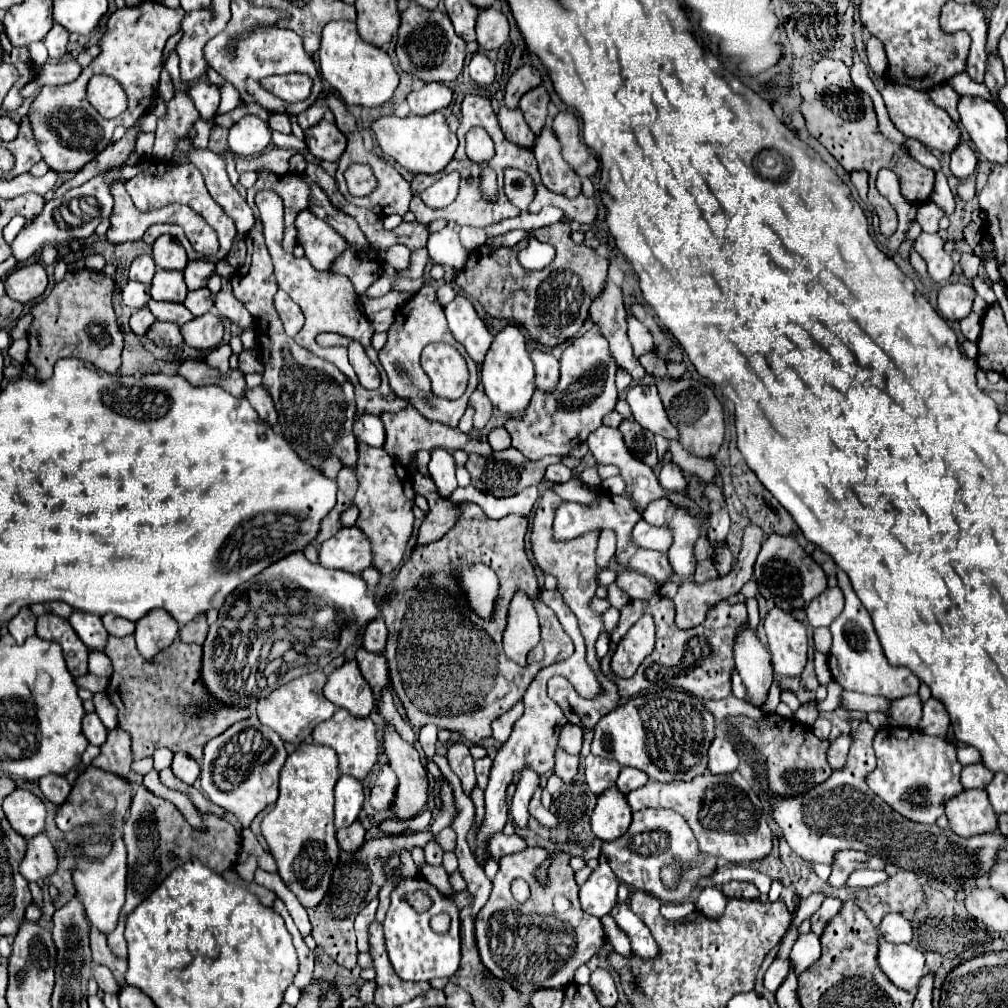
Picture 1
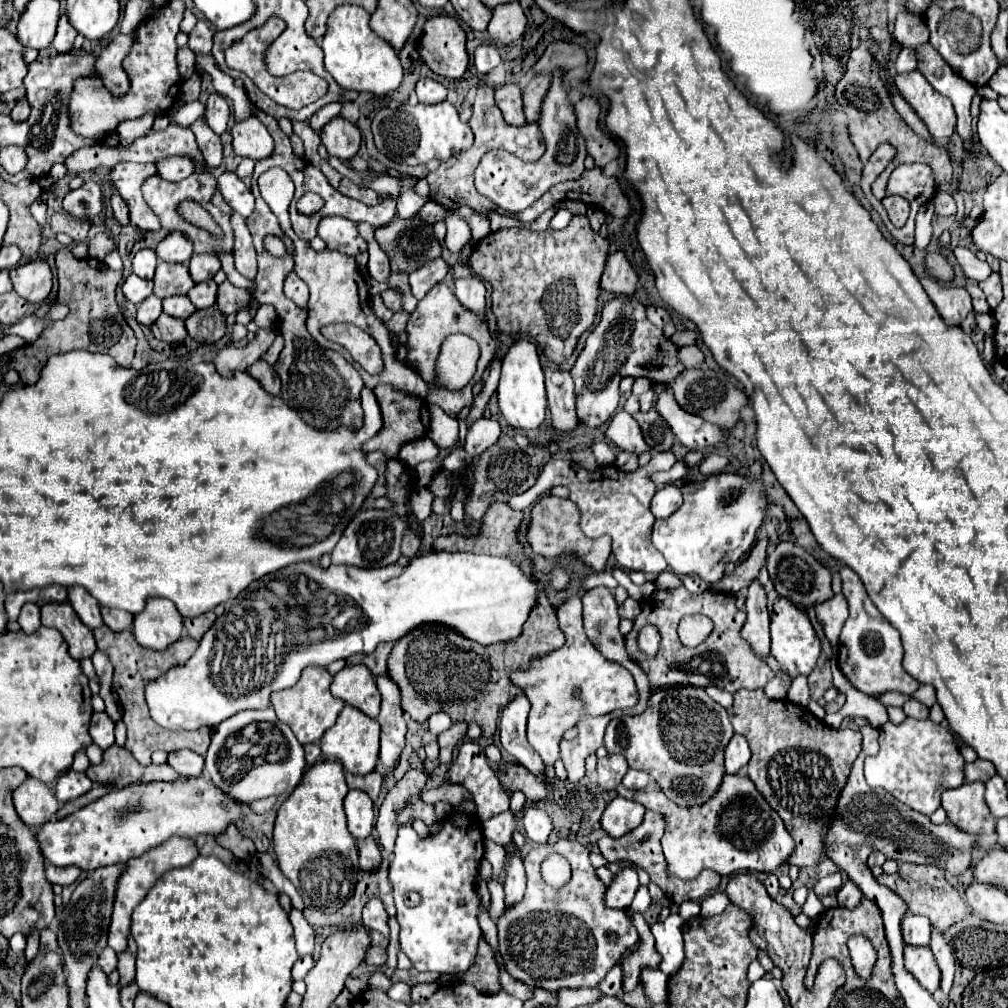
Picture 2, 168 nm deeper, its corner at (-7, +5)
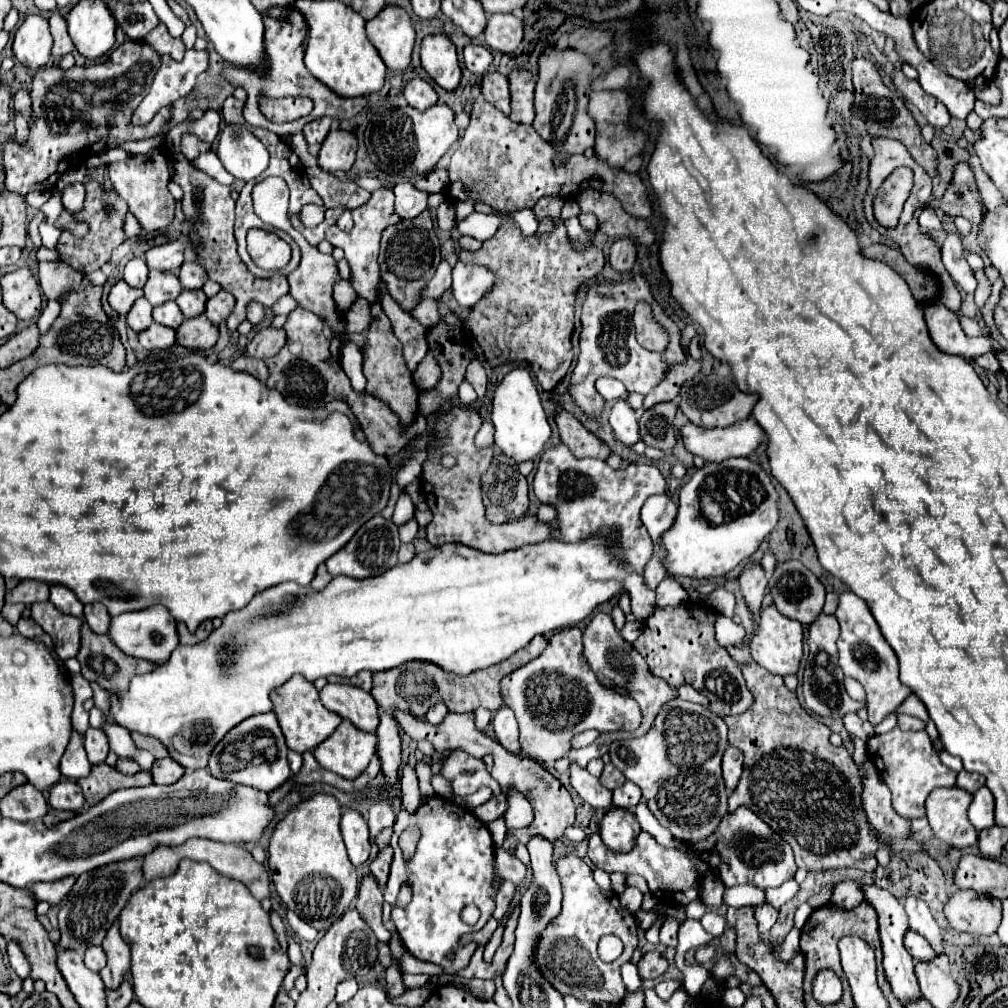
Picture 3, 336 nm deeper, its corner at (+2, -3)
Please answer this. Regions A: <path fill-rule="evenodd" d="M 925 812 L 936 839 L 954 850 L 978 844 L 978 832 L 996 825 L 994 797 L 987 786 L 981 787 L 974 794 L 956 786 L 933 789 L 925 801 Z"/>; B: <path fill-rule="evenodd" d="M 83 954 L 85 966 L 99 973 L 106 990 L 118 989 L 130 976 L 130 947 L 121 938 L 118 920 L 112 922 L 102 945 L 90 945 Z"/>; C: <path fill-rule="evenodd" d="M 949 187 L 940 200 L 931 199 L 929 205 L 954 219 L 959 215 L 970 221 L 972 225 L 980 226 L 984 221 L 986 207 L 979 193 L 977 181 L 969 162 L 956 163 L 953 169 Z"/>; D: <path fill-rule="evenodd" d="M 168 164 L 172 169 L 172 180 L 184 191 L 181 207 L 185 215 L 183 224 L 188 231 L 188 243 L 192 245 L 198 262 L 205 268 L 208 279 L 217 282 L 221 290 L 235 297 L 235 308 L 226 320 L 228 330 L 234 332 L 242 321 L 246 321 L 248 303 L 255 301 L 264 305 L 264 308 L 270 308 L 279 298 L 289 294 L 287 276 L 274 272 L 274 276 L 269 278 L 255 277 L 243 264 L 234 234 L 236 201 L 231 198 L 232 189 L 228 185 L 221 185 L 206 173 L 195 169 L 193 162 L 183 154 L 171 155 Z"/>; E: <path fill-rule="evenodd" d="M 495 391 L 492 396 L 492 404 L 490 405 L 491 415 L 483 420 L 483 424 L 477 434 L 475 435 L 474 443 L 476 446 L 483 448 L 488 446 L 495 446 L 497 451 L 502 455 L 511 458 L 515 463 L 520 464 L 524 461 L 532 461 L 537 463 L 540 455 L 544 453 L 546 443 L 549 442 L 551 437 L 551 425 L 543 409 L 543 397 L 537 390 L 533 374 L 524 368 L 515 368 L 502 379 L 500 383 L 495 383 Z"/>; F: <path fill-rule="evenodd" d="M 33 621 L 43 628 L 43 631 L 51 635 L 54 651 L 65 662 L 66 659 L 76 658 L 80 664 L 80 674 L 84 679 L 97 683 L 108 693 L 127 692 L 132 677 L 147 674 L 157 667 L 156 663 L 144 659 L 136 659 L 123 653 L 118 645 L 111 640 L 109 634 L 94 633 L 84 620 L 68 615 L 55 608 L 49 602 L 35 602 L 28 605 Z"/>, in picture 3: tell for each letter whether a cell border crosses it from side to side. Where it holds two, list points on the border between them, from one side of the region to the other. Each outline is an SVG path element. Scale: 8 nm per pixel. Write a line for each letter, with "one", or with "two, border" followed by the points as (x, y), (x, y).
A: two, border (973, 794), (966, 814), (977, 832)
B: two, border (102, 945), (106, 963), (97, 971)
C: one
D: one
E: two, border (488, 417), (493, 425), (494, 445)
F: two, border (84, 622), (79, 629), (80, 646), (76, 657)

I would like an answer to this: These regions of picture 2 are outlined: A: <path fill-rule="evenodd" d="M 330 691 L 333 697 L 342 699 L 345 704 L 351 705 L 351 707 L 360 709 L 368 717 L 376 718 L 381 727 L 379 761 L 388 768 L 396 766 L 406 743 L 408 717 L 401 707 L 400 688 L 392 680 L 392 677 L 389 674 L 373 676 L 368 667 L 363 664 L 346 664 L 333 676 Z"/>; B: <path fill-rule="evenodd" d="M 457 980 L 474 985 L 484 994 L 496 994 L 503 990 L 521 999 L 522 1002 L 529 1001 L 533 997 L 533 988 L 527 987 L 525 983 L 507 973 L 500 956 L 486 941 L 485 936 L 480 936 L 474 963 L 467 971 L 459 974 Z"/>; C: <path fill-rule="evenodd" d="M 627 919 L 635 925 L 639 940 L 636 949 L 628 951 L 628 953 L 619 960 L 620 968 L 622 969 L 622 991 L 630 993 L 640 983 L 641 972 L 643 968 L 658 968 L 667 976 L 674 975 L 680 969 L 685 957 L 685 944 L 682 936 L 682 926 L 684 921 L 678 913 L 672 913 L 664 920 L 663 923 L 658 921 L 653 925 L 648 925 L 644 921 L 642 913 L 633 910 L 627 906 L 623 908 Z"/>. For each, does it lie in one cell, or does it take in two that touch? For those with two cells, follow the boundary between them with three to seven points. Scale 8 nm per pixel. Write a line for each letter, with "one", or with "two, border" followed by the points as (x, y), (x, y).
A: two, border (375, 676), (374, 679), (380, 696), (380, 706), (376, 717)
B: two, border (497, 955), (496, 959), (500, 967), (499, 981), (502, 989)
C: two, border (649, 926), (648, 928), (654, 939), (655, 951), (659, 956), (658, 967)

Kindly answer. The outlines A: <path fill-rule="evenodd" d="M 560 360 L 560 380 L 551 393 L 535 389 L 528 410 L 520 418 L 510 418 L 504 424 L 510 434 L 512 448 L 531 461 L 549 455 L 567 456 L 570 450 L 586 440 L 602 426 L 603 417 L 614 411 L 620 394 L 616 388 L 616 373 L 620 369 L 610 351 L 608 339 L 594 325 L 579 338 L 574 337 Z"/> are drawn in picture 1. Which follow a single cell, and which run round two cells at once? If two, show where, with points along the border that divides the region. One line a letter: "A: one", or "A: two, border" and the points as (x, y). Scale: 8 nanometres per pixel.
A: one

